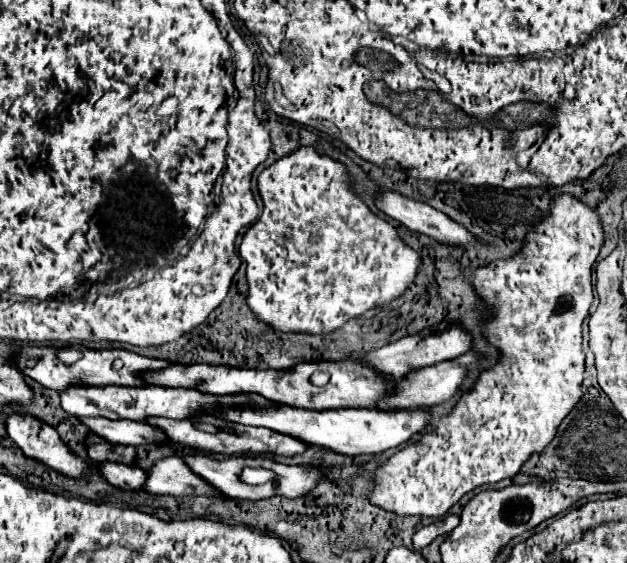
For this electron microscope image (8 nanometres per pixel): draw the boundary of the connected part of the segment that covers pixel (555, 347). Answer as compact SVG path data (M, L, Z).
M558 196L554 198L554 204L552 204L552 214L550 218L544 218L532 232L528 232L526 236L526 242L522 246L522 252L518 256L514 256L512 260L496 260L484 268L476 268L476 270L464 270L466 278L474 284L476 292L482 296L482 300L494 308L494 320L488 324L486 328L486 336L488 340L498 346L502 350L502 360L488 372L482 372L476 386L464 394L456 408L452 410L452 414L444 420L438 422L436 430L430 432L430 434L424 434L420 438L420 442L416 444L410 444L406 446L404 450L396 452L380 470L374 472L376 476L376 488L374 492L370 494L370 500L376 504L376 506L382 506L384 510L392 510L396 514L420 514L420 516L434 516L434 518L442 518L464 494L472 492L474 488L482 486L482 484L494 484L494 482L500 482L504 478L512 478L518 474L520 466L534 454L534 452L542 452L550 440L554 438L560 422L566 418L566 414L574 408L574 404L582 398L582 372L584 372L584 352L582 352L582 322L584 318L588 316L588 308L592 304L592 264L596 262L596 256L602 248L602 242L604 242L604 236L602 236L602 226L600 226L600 220L596 216L596 212L592 208L588 208L586 204L580 204L576 198L572 196Z

